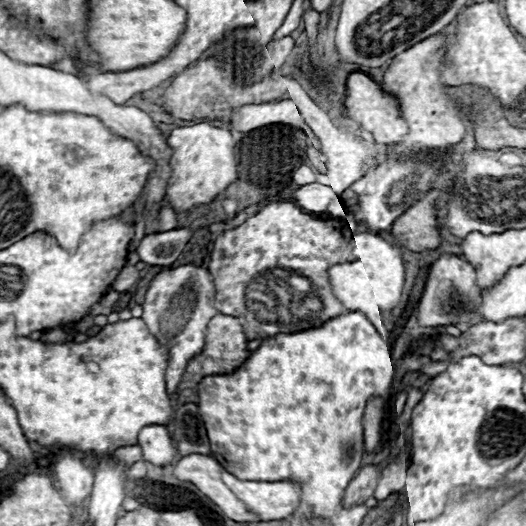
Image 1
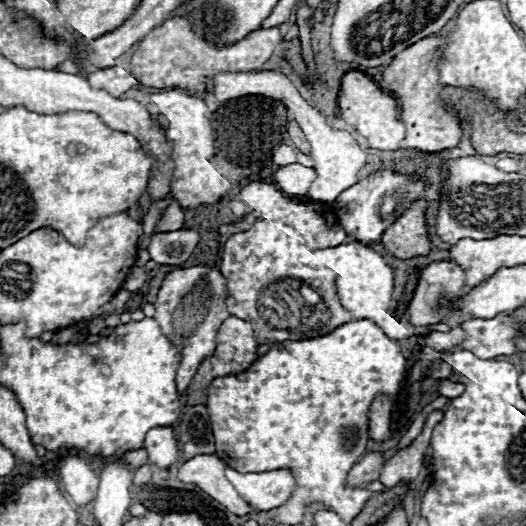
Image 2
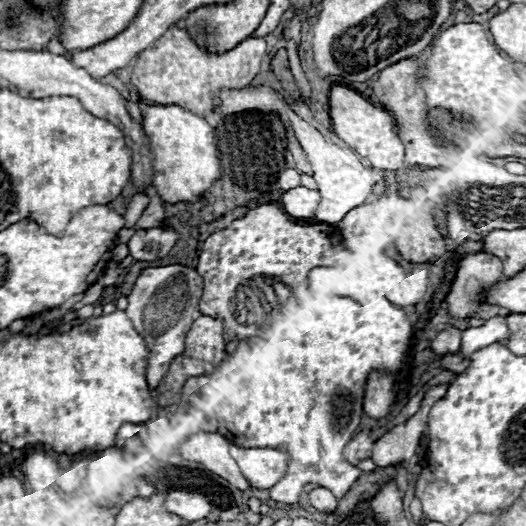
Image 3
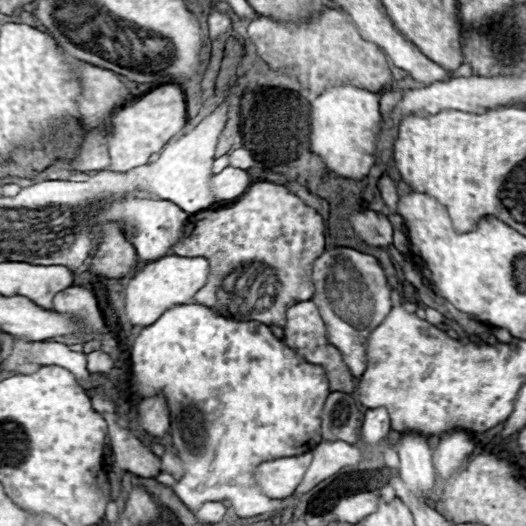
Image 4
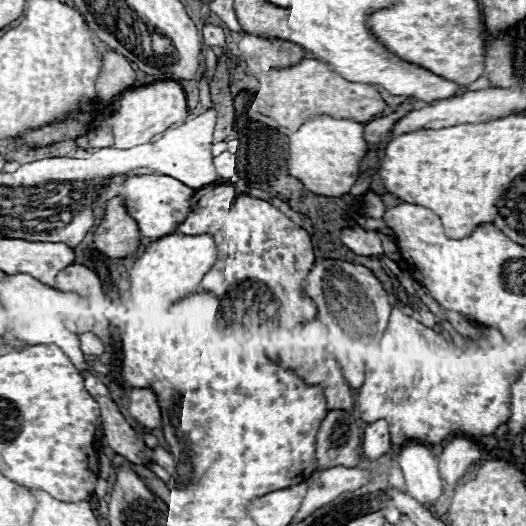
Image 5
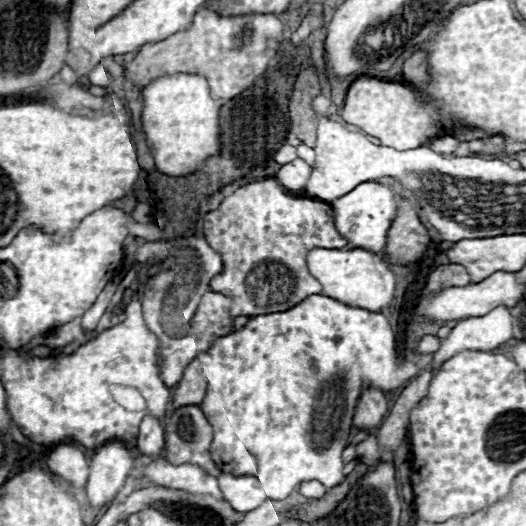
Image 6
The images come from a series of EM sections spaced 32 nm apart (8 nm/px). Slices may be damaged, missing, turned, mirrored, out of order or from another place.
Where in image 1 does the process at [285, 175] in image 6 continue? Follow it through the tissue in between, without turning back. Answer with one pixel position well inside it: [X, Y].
[315, 198]

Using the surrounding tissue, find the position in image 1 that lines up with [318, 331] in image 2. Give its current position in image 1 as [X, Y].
[309, 321]

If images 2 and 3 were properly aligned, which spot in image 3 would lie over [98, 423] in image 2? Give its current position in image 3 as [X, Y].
[66, 419]

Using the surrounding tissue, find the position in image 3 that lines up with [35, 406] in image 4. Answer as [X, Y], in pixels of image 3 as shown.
[504, 394]

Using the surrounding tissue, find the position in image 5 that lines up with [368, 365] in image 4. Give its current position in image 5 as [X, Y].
[365, 374]

